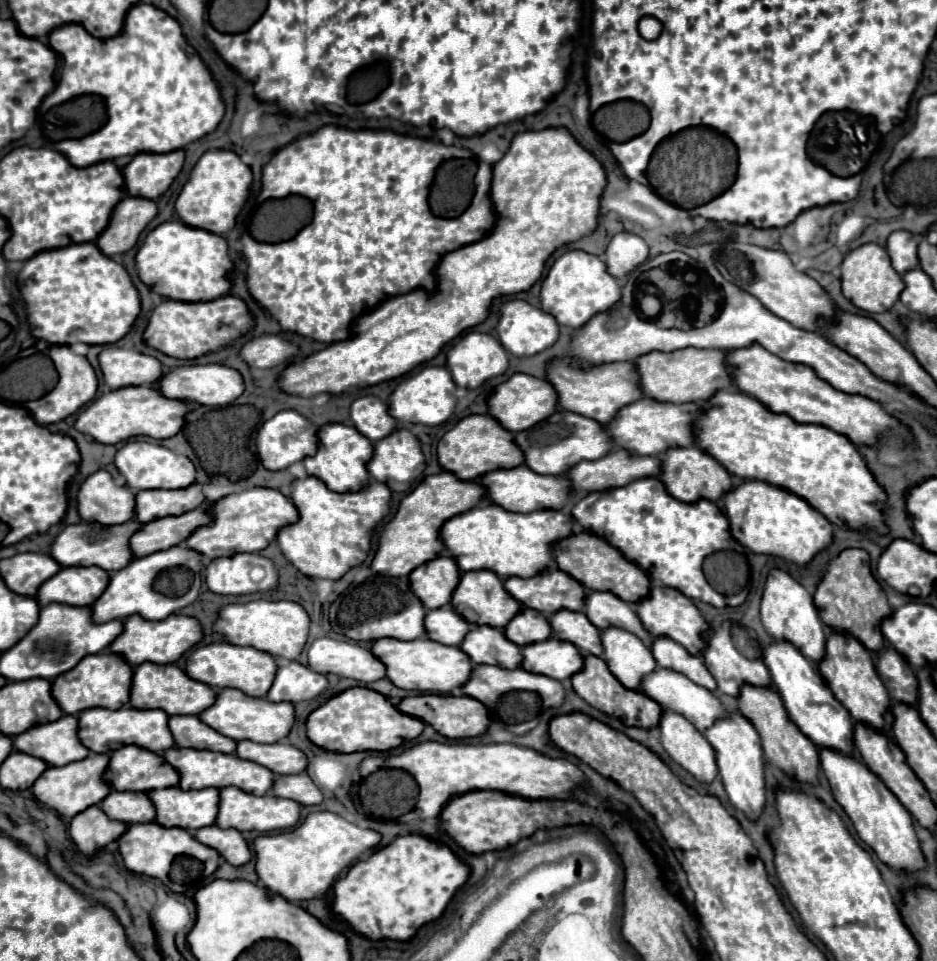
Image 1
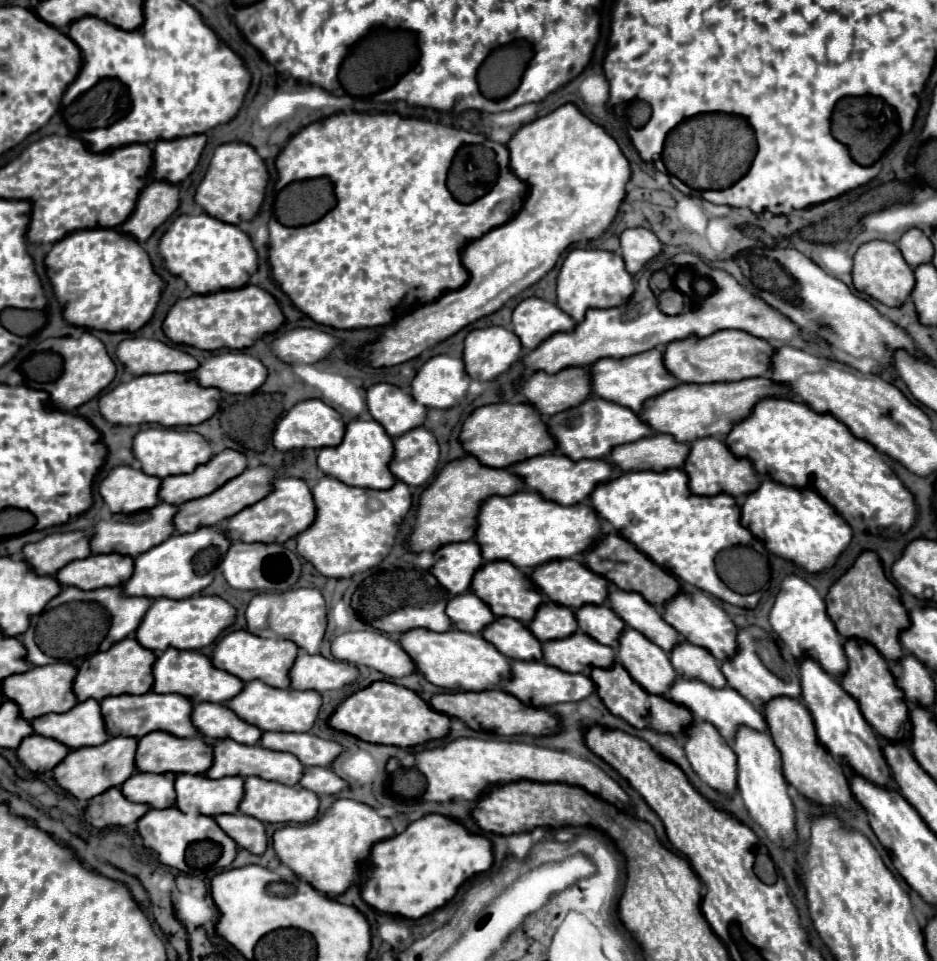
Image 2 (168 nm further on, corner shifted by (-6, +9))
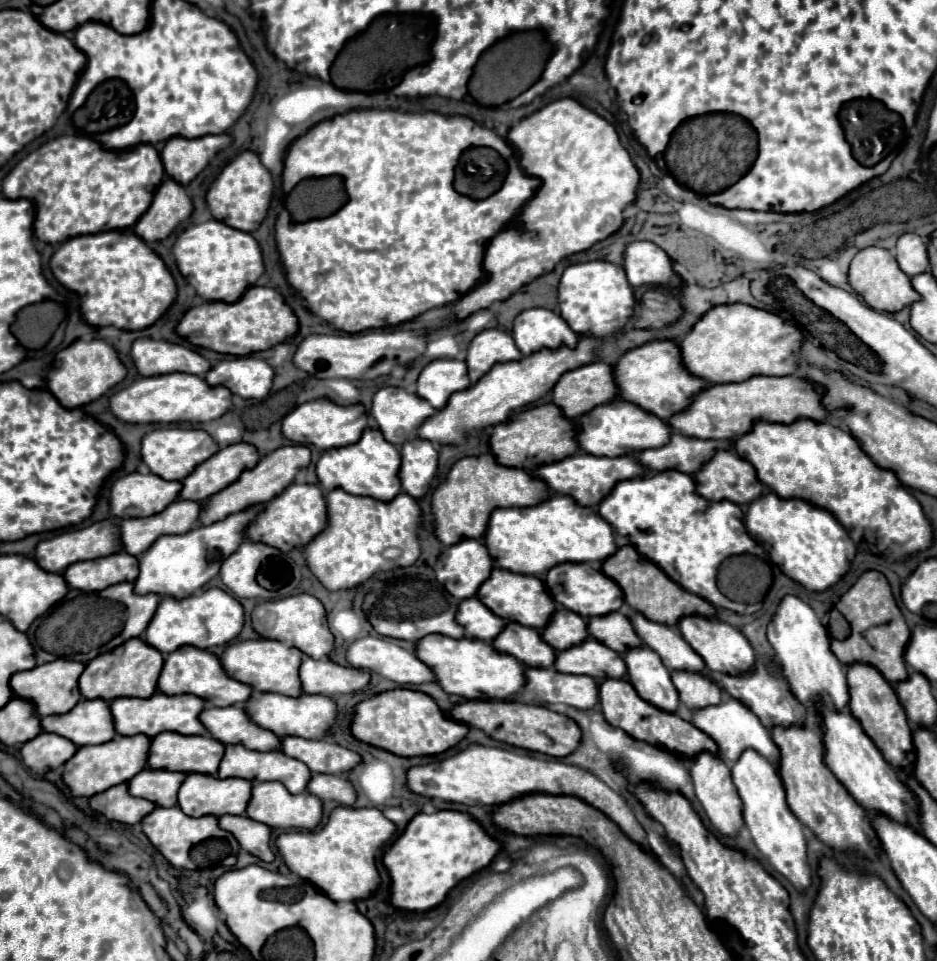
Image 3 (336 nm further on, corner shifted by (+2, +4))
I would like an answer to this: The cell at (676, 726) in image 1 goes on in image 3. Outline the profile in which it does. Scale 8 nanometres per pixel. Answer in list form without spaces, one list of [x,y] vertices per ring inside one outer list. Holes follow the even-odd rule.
[[[699,753],[693,759],[691,777],[695,783],[695,795],[701,801],[711,825],[725,837],[737,837],[741,827],[743,827],[743,809],[741,809],[739,795],[735,793],[735,785],[731,781],[731,771],[723,763],[723,759],[715,757],[711,753]]]

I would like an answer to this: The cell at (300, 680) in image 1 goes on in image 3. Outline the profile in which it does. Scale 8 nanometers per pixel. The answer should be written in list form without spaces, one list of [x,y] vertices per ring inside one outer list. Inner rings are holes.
[[[309,655],[303,657],[301,663],[301,683],[305,693],[315,695],[341,695],[355,693],[369,685],[369,671],[343,667],[331,659],[313,659]]]

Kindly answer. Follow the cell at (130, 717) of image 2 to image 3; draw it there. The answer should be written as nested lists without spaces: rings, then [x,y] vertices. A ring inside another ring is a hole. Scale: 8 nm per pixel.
[[[155,693],[149,699],[137,699],[137,697],[123,697],[111,701],[111,711],[115,717],[115,729],[121,735],[137,735],[145,733],[149,737],[155,737],[163,731],[177,731],[181,735],[205,735],[207,729],[199,721],[201,711],[205,709],[205,701],[195,695],[183,695],[183,697],[167,697],[165,693]]]

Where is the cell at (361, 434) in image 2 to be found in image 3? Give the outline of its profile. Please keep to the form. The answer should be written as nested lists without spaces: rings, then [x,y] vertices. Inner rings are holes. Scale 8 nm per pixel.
[[[365,429],[357,443],[325,451],[317,463],[317,477],[325,491],[343,489],[351,495],[367,495],[377,501],[391,501],[401,493],[399,449],[389,443],[379,429]]]

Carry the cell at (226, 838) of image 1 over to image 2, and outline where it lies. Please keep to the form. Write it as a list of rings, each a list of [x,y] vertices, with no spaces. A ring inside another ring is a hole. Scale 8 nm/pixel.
[[[233,812],[233,814],[215,816],[215,822],[229,838],[237,842],[237,846],[249,850],[251,854],[265,852],[267,836],[265,836],[265,826],[259,820],[251,816],[243,816],[241,812]]]

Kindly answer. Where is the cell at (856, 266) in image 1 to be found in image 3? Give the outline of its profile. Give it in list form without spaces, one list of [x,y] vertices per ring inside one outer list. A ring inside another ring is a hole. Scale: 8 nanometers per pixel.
[[[865,247],[853,257],[849,267],[849,285],[865,299],[869,307],[883,313],[897,313],[919,299],[919,293],[911,287],[911,279],[899,269],[897,259],[891,251],[881,247]]]

